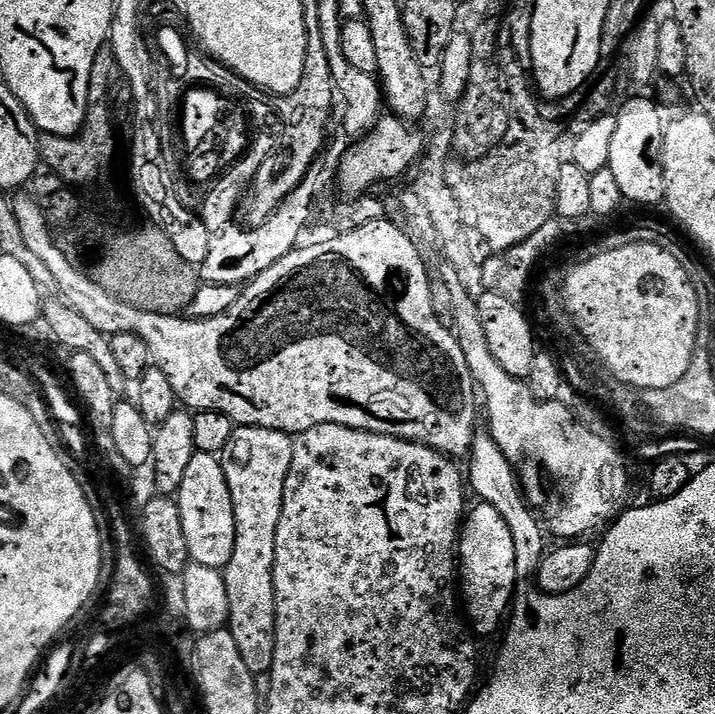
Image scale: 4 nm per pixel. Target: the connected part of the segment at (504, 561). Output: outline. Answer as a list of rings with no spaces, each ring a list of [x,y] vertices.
[[[483,502],[477,505],[473,512],[471,509],[465,515],[460,529],[458,580],[462,585],[463,599],[464,596],[468,599],[466,616],[470,621],[471,631],[480,637],[492,636],[496,631],[501,631],[502,621],[509,615],[514,603],[518,581],[514,566],[514,538],[510,538],[510,526],[506,526],[502,514],[498,514],[494,506]]]

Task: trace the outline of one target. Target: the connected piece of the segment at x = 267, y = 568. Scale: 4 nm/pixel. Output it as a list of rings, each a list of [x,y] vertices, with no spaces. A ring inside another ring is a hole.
[[[237,427],[224,451],[219,453],[220,465],[226,474],[226,486],[230,486],[230,502],[234,506],[234,554],[224,567],[226,598],[230,598],[228,623],[238,650],[254,675],[268,673],[273,666],[276,649],[276,595],[274,594],[274,542],[278,538],[278,522],[282,518],[282,502],[286,490],[286,478],[290,474],[290,462],[294,458],[294,440],[289,433],[265,428]]]

